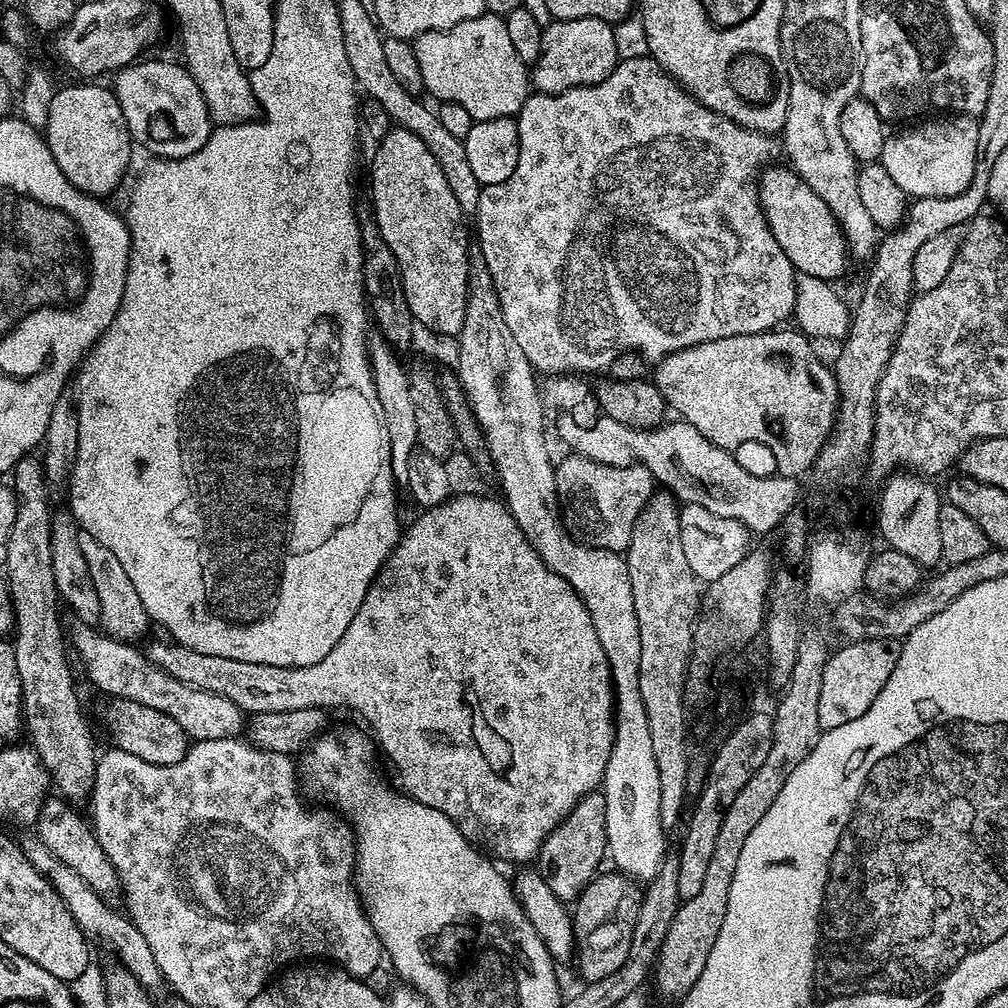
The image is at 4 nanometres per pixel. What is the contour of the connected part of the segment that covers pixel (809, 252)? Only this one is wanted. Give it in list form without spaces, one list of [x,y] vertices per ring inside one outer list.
[[[788,166],[776,167],[763,169],[758,181],[760,208],[770,226],[770,234],[774,234],[774,242],[782,246],[782,254],[790,258],[792,267],[799,275],[836,282],[847,270],[850,261],[843,230],[838,226],[834,214],[830,214],[830,206],[826,206],[826,202],[822,202],[822,198],[818,198],[818,194],[814,194],[806,182],[802,182],[797,172]]]

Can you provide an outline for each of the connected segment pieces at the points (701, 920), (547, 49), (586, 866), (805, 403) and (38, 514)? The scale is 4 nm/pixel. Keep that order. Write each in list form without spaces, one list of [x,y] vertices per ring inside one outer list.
[[[805,631],[801,635],[794,670],[788,685],[779,693],[780,701],[772,716],[770,754],[766,754],[766,762],[754,770],[754,778],[750,778],[750,782],[738,790],[738,798],[734,798],[734,802],[730,802],[723,813],[722,827],[718,829],[718,839],[714,841],[714,851],[706,869],[706,878],[702,881],[702,890],[698,890],[694,898],[683,901],[674,914],[674,922],[670,922],[670,930],[656,956],[654,984],[656,980],[657,990],[672,1002],[679,1002],[690,986],[698,982],[706,966],[706,958],[710,958],[710,949],[714,947],[718,930],[722,930],[722,921],[726,919],[730,882],[734,882],[734,870],[742,854],[742,845],[746,838],[750,838],[750,830],[762,822],[766,810],[774,806],[774,798],[778,798],[782,786],[786,786],[786,778],[794,774],[794,766],[798,766],[798,762],[806,762],[806,754],[810,754],[818,742],[822,731],[818,722],[818,694],[822,690],[822,670],[829,655],[830,647],[818,633]]]
[[[574,18],[553,20],[542,34],[542,54],[530,72],[530,80],[536,92],[558,94],[571,88],[585,88],[602,82],[616,69],[617,29],[598,18]]]
[[[597,790],[583,796],[574,810],[570,810],[567,818],[548,835],[540,847],[539,874],[560,900],[575,901],[585,886],[601,871],[600,863],[605,863],[606,849],[606,798],[603,791]]]
[[[773,330],[771,332],[759,332],[758,334],[738,334],[730,338],[714,338],[701,344],[695,344],[689,348],[683,348],[665,356],[663,360],[655,365],[656,376],[654,383],[662,394],[665,405],[677,412],[675,414],[681,421],[691,424],[699,433],[704,434],[715,446],[729,450],[737,450],[743,444],[760,443],[762,447],[769,448],[772,456],[776,459],[775,471],[781,476],[800,478],[804,471],[811,469],[820,456],[836,426],[836,407],[840,404],[840,394],[836,385],[836,374],[831,367],[824,365],[824,360],[815,352],[813,341],[799,330],[792,332],[780,332],[784,330]]]
[[[29,454],[14,465],[10,473],[10,487],[16,493],[16,517],[10,530],[10,542],[6,544],[6,562],[2,566],[2,572],[8,582],[8,595],[14,615],[14,637],[16,636],[14,647],[24,699],[26,736],[28,732],[29,738],[32,739],[29,740],[31,747],[35,748],[38,758],[44,763],[55,791],[57,788],[60,791],[57,793],[69,802],[87,801],[91,797],[96,777],[98,747],[96,748],[92,742],[92,734],[88,730],[84,712],[80,709],[80,696],[76,693],[76,684],[72,681],[72,668],[68,665],[66,628],[60,625],[60,616],[56,613],[58,597],[52,561],[54,508],[48,505],[50,485],[44,476],[44,466],[39,455]]]

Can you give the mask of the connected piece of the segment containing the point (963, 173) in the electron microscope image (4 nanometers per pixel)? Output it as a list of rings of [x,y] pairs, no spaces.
[[[952,114],[949,120],[932,120],[929,124],[908,126],[897,136],[889,135],[882,146],[879,164],[898,182],[909,198],[922,196],[953,196],[962,194],[974,178],[974,162],[978,154],[979,119]]]

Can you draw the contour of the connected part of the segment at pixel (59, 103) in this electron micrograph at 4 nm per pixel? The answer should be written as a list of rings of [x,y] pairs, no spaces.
[[[76,82],[80,84],[72,84],[69,88],[57,87],[53,94],[53,102],[50,103],[49,120],[46,127],[46,139],[48,142],[48,149],[54,158],[54,162],[58,162],[58,170],[62,170],[62,174],[66,174],[66,178],[70,178],[70,182],[78,190],[87,192],[90,196],[99,196],[101,198],[107,197],[107,192],[112,192],[120,184],[120,179],[128,172],[128,163],[132,160],[132,148],[134,149],[134,141],[128,127],[126,126],[126,118],[122,114],[122,106],[118,106],[118,98],[115,91],[111,87],[103,88],[100,82]]]

